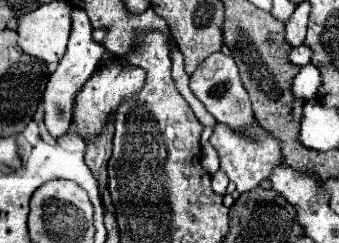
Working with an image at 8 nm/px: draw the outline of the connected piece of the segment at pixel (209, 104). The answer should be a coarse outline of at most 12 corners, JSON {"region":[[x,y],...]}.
{"region":[[211,54],[191,76],[217,122],[251,124],[253,110],[231,56]]}

